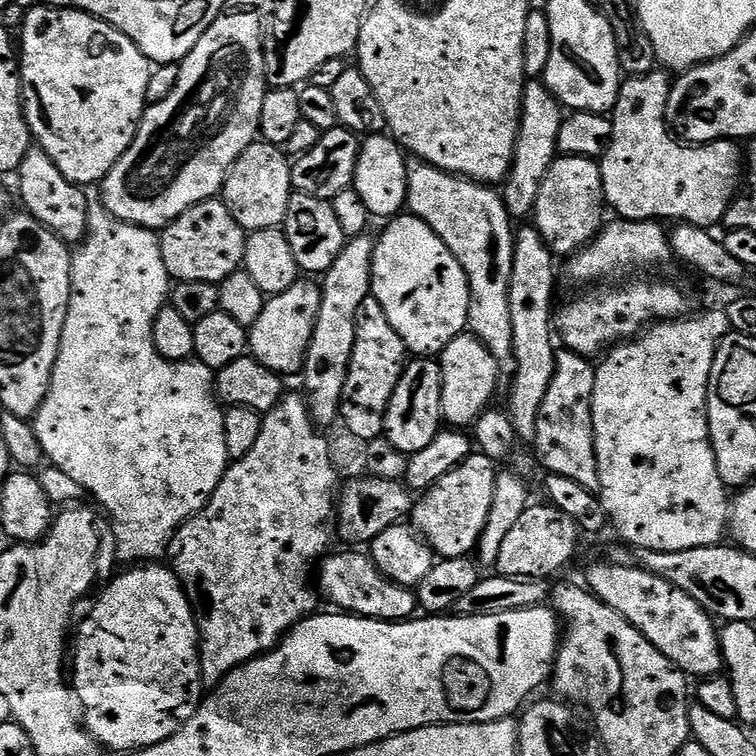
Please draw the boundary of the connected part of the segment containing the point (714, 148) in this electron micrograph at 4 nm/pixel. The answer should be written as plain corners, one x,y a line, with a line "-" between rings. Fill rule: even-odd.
653,70
645,76
634,76
625,79
620,86
618,94
618,102
612,107
610,119
612,122
612,137
608,143
608,149
604,151
603,156
599,157
600,173
602,174
602,186
604,187
604,199
607,207
616,211
615,215
622,220
654,220
657,222
679,222
681,224
693,224
699,228
715,229
715,224
719,225
724,219
726,210
736,199
738,189
742,184
742,148
739,143
730,140
716,140
712,144
697,144
689,146
676,139
671,132
668,131
668,123
666,122
666,102
670,98
670,90
673,81
668,80
669,73
664,70

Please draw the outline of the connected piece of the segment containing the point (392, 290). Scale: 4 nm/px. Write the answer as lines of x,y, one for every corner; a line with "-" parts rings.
400,214
389,219
383,226
384,233
375,237
376,249
372,255
372,297
382,302
382,310
386,310
386,318
390,318
390,326
398,330
405,349
416,358
436,358
446,346
468,326
470,310
470,286
466,282
466,274
462,266
458,266
458,258
450,254
446,242
414,215

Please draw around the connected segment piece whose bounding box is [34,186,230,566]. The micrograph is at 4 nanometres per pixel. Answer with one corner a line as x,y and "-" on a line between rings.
99,187
84,188
84,197
88,207
88,231
84,233
82,243
72,252
70,266
70,302
66,322
62,326
62,338
58,358
54,362
50,390
36,411
34,427
38,442
42,446
47,463
53,468
63,470
82,486
89,497
97,500
95,503
110,517
116,530
117,561
126,566
156,562
167,553
172,542
172,536
190,519
197,516
208,504
214,494
218,482
222,482
225,472
230,467
228,451
226,450
226,426
224,425
224,408
216,399
216,386
213,369
193,358
190,360
167,360
158,354
154,346
154,318
169,303
170,277
166,270
166,262
162,262
159,235
153,229
143,228
130,222
122,222
110,214
104,205
104,193

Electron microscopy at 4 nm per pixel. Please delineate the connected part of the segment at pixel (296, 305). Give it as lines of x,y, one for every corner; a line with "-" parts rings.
301,278
294,282
294,286
290,286
290,290
267,297
262,314
258,314
258,322
254,322
248,334
251,356
262,362
266,370
274,370
284,378
304,371
306,350
314,334
314,322
318,322
318,306
322,306
320,284
312,280
315,279

